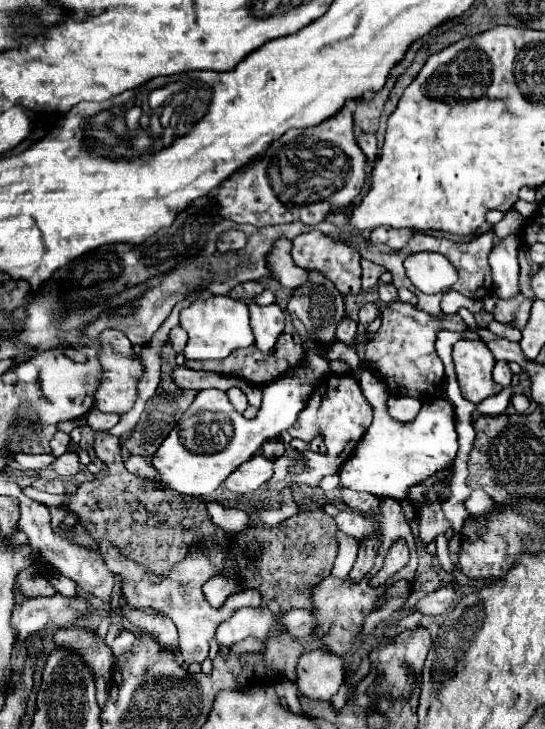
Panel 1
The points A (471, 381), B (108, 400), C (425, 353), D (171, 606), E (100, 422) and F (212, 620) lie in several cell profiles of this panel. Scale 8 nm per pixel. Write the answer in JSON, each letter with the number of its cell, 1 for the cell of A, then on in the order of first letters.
{"A":1,"B":2,"C":3,"D":4,"E":5,"F":4}

